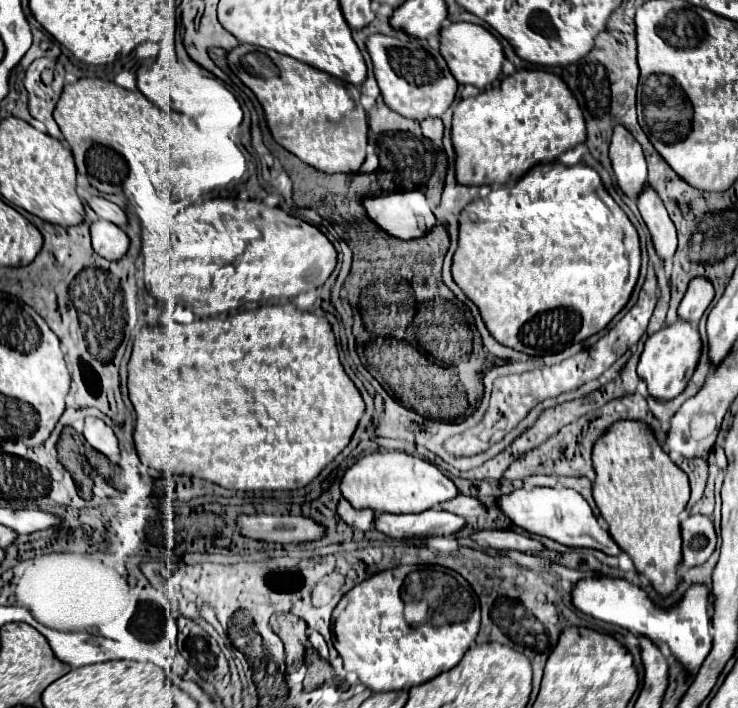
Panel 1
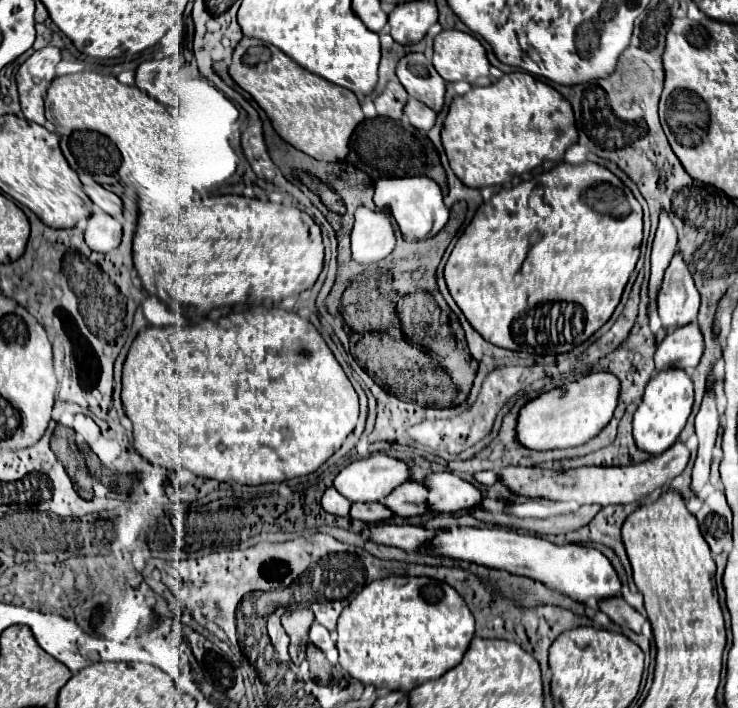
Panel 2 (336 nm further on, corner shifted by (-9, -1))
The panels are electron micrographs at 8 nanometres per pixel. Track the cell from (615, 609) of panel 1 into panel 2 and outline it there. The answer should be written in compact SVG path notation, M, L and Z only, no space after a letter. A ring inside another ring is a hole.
M452 527L434 539L434 549L428 553L448 555L454 559L480 563L492 569L504 569L514 575L524 575L544 583L548 589L558 591L574 599L576 603L588 603L590 599L610 599L622 595L622 583L610 565L610 561L592 547L564 545L558 547L536 535L520 535L514 529L462 529Z

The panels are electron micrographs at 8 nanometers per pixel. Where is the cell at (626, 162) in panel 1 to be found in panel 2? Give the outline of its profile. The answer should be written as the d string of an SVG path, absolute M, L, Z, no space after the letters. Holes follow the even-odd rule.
M660 211L660 223L652 243L652 271L650 271L650 313L656 311L656 293L662 283L664 269L668 267L672 255L678 251L678 235L666 211Z

